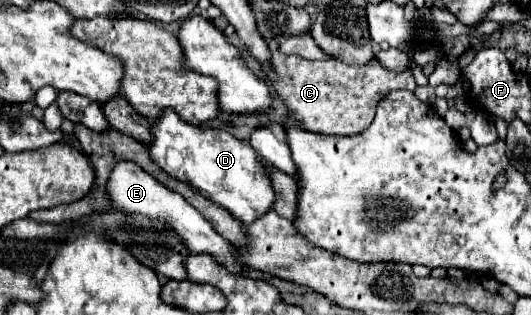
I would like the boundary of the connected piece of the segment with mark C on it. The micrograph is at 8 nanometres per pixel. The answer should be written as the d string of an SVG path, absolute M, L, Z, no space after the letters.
M268 44L272 50L272 66L268 78L276 86L282 102L296 114L302 128L320 134L352 136L366 130L374 118L376 104L392 90L414 90L416 82L412 70L394 72L384 68L376 58L366 66L346 66L338 60L310 62L300 56L278 54L278 44Z

